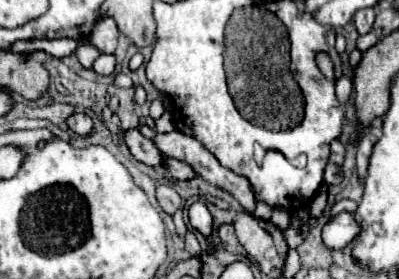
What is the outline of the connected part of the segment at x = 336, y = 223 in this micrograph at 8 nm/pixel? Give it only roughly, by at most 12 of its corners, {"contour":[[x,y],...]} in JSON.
{"contour":[[338,213],[324,225],[328,249],[344,249],[360,235],[352,213]]}

